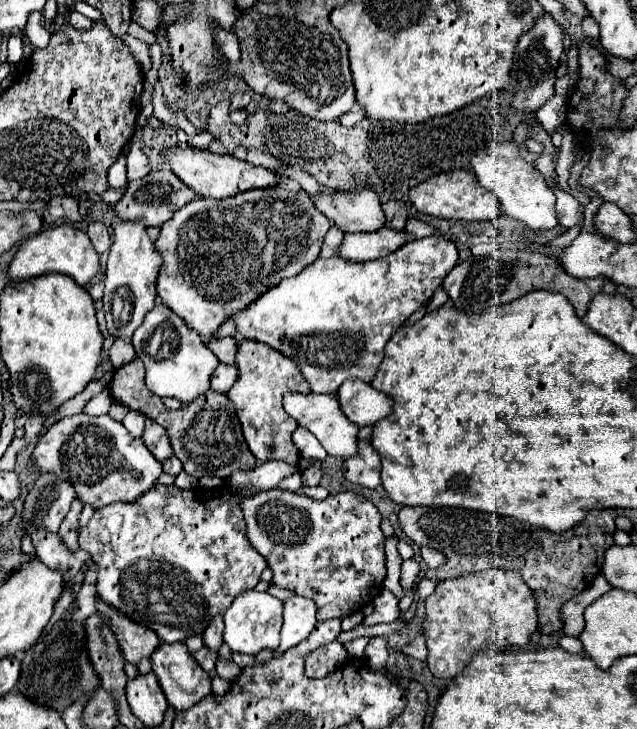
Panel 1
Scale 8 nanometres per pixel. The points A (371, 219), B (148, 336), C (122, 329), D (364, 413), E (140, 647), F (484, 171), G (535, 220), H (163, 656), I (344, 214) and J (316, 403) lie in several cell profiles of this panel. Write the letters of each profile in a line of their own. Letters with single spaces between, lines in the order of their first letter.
A I
B
C
D
E
F G
H
J

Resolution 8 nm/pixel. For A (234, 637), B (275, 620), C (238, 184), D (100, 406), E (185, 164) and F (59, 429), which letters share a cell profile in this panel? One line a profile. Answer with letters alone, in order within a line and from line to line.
A B
C E
D
F

